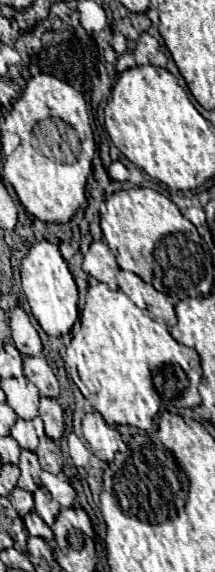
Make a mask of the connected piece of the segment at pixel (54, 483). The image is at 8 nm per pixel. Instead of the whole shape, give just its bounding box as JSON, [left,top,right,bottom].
[40,471,76,507]

